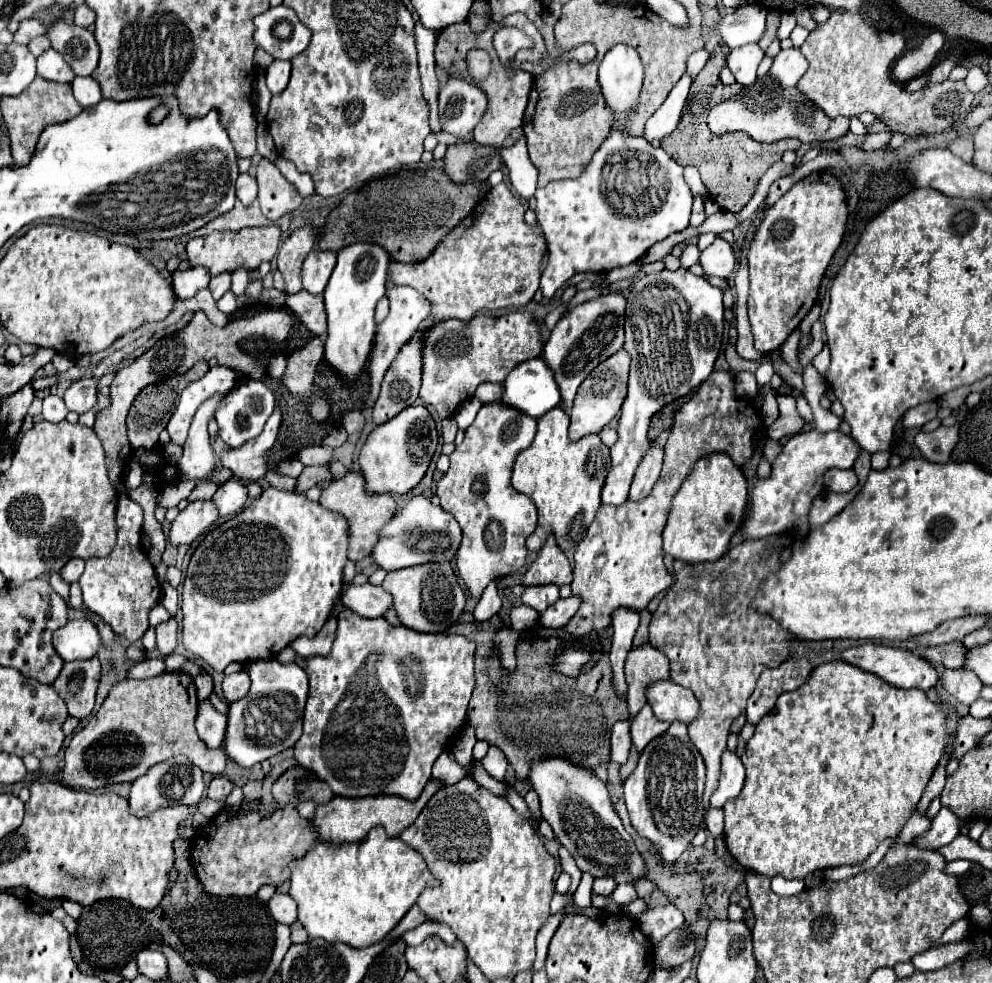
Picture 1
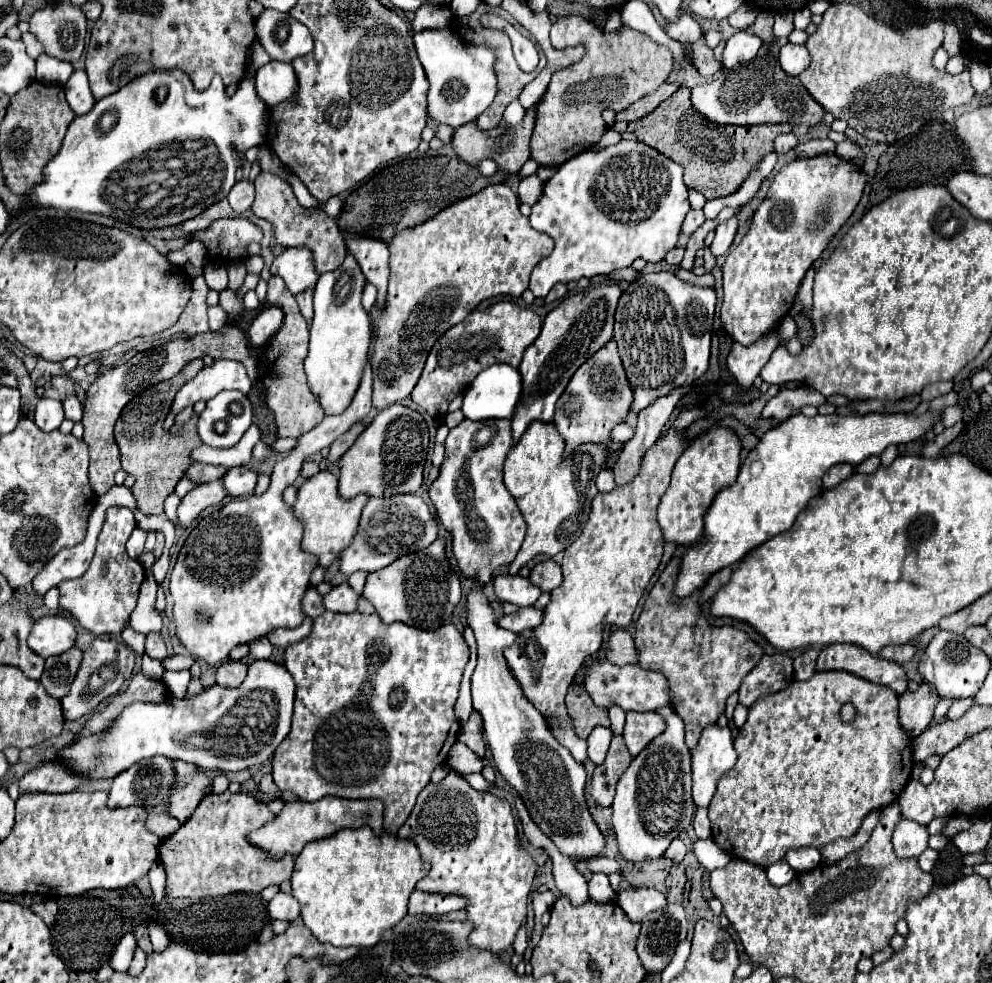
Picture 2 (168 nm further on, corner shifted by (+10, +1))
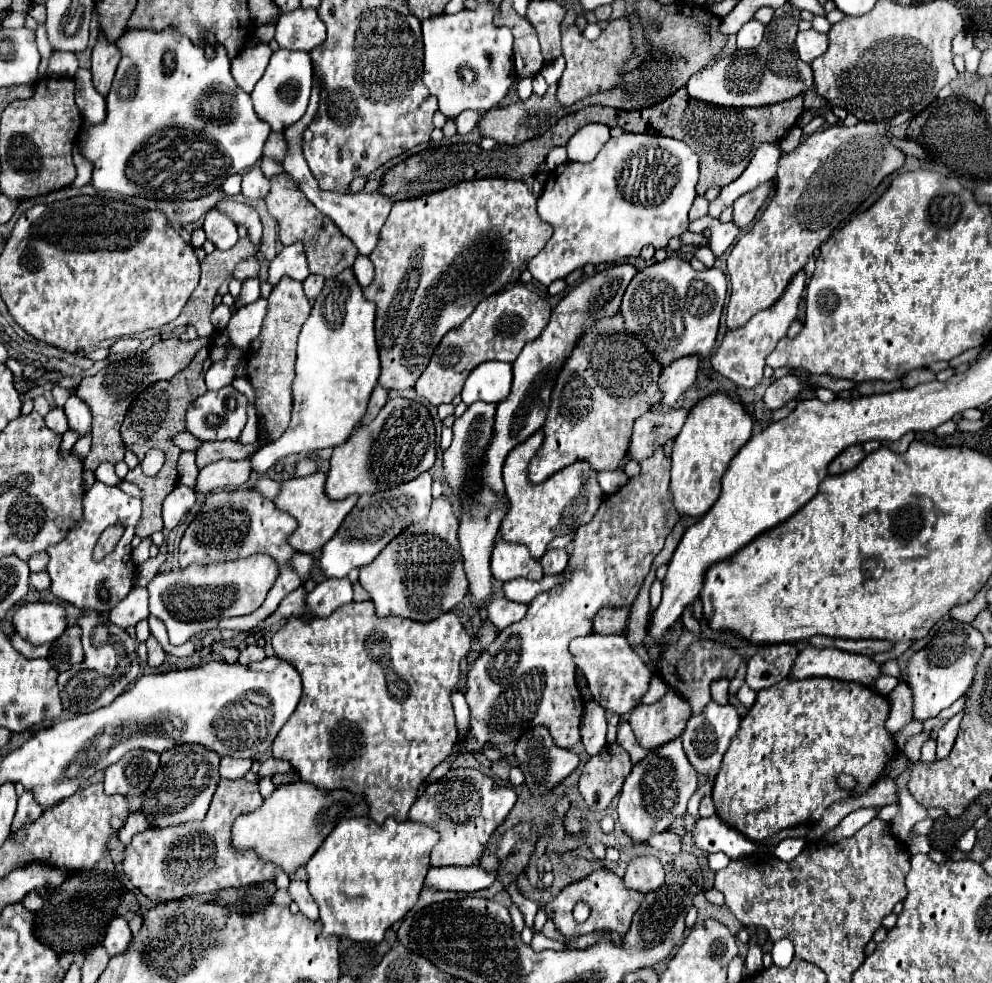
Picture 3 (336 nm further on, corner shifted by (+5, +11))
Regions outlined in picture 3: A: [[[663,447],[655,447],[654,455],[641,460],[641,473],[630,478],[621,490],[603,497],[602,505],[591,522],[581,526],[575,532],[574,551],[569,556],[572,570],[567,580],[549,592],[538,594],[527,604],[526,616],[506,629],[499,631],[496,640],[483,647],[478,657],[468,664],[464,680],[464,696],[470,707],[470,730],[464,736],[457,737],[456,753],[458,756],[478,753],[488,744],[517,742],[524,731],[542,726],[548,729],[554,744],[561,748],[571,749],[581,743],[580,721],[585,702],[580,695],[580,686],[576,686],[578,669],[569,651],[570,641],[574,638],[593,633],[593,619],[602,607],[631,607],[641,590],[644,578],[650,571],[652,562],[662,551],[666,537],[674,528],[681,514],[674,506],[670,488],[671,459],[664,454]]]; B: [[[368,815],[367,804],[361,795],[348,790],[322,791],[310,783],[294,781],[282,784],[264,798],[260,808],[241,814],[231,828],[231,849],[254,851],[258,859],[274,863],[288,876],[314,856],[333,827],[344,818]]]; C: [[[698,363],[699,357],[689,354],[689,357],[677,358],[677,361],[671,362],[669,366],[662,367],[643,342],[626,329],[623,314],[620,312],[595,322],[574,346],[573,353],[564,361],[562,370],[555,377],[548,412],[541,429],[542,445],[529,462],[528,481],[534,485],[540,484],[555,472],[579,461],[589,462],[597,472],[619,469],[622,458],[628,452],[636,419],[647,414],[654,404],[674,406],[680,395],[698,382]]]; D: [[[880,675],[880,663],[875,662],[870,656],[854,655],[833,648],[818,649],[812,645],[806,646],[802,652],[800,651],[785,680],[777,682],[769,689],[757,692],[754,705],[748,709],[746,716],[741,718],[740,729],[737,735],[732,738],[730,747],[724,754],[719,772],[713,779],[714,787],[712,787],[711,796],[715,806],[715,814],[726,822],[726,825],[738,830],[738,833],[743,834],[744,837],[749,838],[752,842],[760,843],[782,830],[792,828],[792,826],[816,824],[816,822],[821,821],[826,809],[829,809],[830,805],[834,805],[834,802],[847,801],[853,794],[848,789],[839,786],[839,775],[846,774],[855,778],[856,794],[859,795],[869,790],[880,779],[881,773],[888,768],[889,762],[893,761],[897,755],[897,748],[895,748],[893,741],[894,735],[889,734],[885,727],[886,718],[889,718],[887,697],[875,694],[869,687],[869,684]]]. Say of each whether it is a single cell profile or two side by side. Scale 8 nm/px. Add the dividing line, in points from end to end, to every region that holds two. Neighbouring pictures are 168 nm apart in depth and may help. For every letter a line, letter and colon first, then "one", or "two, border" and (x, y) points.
A: one
B: one
C: two, border (663, 367), (658, 378), (658, 386), (662, 394), (661, 402)
D: two, border (786, 677), (792, 679), (832, 677), (835, 680), (854, 681), (868, 686)

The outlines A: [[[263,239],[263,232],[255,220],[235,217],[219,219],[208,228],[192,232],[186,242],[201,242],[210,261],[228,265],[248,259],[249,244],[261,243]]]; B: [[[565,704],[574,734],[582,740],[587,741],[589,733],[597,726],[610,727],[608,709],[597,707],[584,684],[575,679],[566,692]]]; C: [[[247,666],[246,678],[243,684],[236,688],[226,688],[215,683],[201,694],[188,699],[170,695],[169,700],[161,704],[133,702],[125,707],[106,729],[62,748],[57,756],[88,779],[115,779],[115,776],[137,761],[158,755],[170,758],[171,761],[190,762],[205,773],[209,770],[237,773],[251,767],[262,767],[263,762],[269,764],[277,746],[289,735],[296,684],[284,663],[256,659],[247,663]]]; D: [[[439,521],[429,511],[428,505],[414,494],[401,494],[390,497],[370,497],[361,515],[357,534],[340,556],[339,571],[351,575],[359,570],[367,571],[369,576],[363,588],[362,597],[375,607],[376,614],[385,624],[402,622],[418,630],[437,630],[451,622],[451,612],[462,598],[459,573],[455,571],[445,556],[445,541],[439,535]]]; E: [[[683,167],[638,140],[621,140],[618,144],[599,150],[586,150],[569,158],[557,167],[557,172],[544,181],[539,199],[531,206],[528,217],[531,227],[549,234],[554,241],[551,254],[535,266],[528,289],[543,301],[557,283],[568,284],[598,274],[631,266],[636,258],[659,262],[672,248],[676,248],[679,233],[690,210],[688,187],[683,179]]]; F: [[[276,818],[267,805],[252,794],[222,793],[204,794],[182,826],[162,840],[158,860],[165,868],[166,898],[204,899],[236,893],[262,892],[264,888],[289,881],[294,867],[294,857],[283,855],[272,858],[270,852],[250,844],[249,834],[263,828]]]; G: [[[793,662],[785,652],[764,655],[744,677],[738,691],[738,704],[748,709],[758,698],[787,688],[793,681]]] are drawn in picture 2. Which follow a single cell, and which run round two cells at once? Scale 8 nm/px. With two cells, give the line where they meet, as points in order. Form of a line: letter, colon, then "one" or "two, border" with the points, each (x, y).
A: one
B: one
C: one
D: two, border (440, 536), (427, 547), (401, 555), (381, 569), (370, 573)
E: one
F: one
G: one

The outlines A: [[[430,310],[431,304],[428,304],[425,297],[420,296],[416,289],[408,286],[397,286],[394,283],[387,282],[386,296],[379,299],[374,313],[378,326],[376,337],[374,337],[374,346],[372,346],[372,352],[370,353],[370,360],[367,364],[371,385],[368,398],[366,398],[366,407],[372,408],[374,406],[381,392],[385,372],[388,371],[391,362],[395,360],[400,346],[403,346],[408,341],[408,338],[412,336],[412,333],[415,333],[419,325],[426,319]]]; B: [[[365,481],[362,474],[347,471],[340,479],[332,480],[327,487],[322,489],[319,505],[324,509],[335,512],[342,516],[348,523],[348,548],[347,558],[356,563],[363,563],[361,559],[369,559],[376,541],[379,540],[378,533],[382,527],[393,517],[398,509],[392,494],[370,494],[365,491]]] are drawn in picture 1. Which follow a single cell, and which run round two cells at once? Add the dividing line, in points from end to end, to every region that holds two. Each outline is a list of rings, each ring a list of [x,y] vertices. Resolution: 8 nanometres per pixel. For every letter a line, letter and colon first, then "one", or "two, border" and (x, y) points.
A: two, border (386, 296), (389, 303), (388, 312), (378, 324)
B: one

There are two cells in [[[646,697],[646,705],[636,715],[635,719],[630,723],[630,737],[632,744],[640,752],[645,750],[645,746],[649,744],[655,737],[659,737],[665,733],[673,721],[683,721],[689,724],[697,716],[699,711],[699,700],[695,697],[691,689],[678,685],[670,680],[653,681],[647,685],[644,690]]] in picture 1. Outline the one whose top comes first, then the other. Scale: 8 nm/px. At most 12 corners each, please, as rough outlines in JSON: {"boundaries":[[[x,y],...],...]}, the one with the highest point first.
{"boundaries":[[[650,682],[644,696],[655,717],[689,724],[700,707],[691,689]],[[646,704],[630,723],[632,744],[643,752],[670,723]]]}

